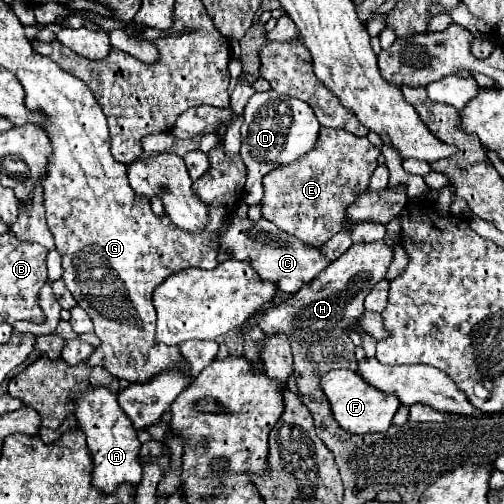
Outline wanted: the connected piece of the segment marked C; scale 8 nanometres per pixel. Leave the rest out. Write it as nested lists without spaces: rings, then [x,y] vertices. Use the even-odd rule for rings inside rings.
[[[225,218],[217,230],[219,246],[229,252],[235,260],[249,260],[249,264],[257,270],[261,280],[269,280],[279,286],[285,294],[295,294],[301,290],[301,286],[309,284],[321,270],[329,266],[329,260],[319,254],[317,248],[305,246],[303,242],[297,242],[297,238],[289,238],[289,234],[283,234],[273,226],[273,222],[261,218],[261,220],[249,220],[249,218]]]

